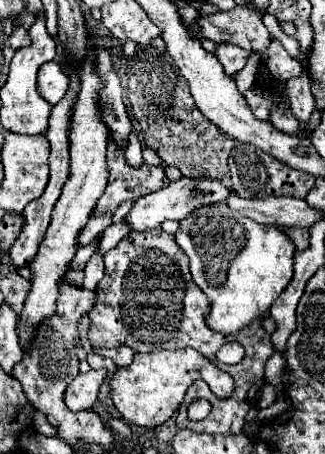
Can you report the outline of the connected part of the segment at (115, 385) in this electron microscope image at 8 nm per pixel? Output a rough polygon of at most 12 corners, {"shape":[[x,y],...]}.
{"shape":[[191,347],[135,353],[113,375],[125,423],[155,429],[203,379],[217,397],[231,375]]}

